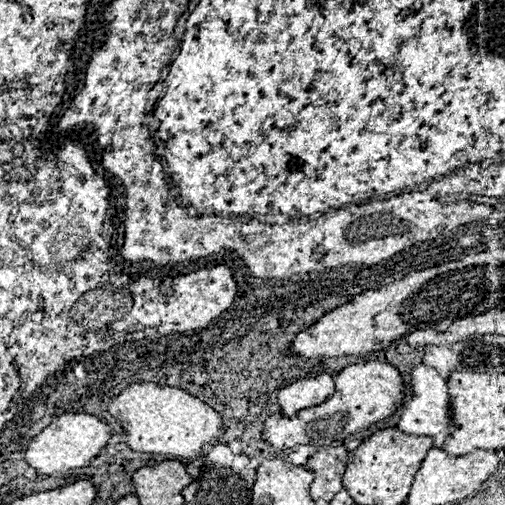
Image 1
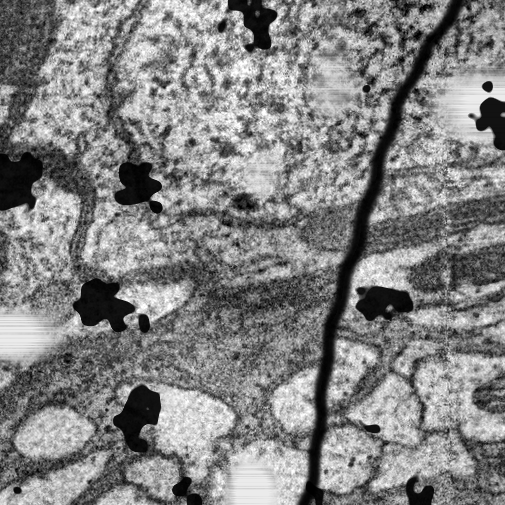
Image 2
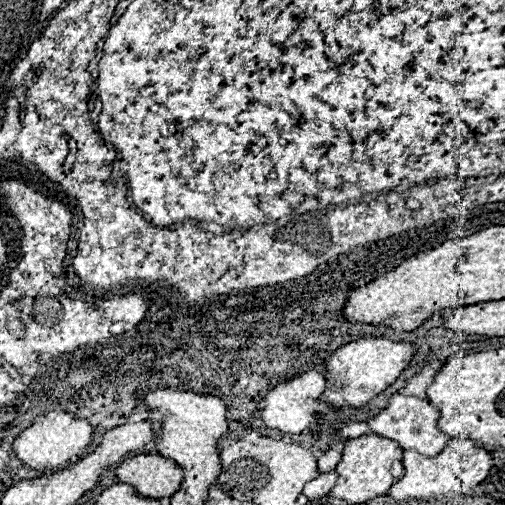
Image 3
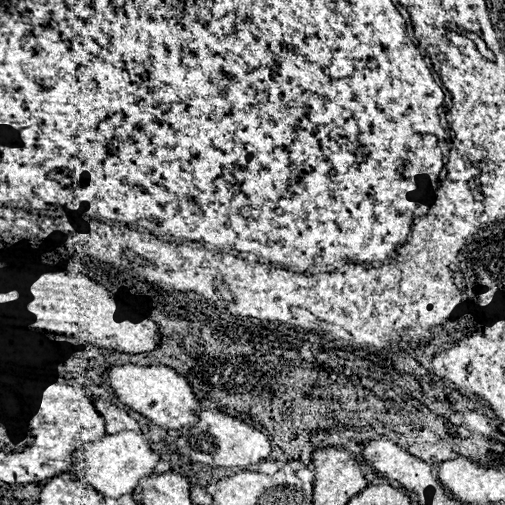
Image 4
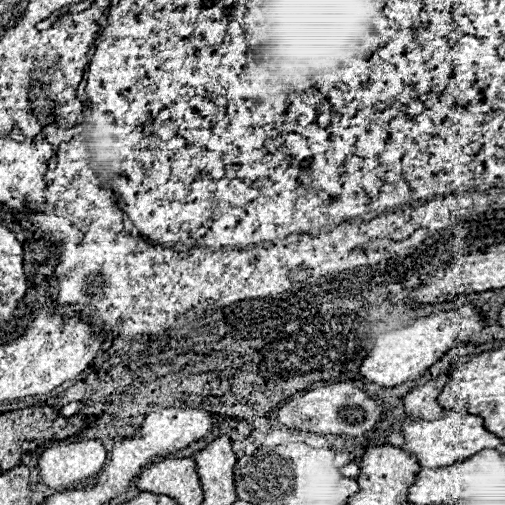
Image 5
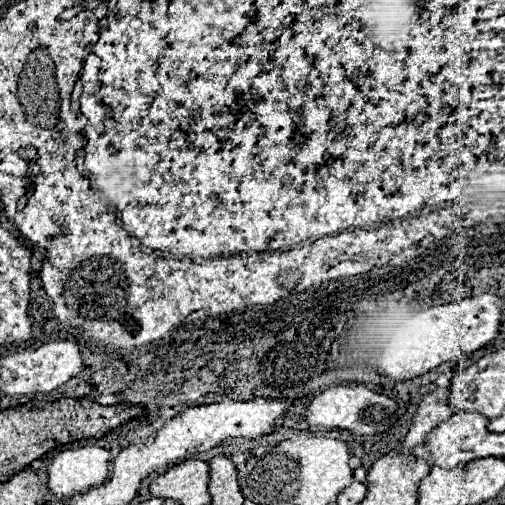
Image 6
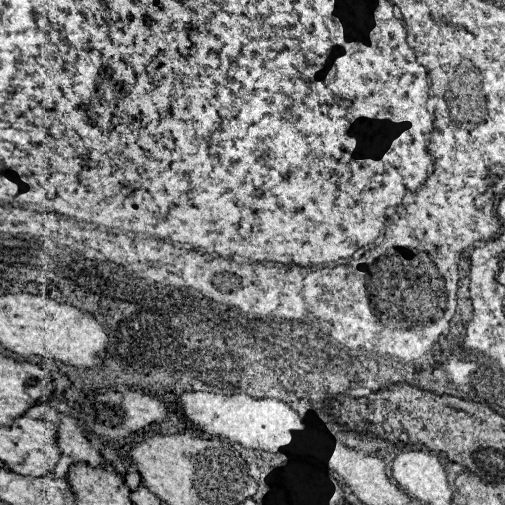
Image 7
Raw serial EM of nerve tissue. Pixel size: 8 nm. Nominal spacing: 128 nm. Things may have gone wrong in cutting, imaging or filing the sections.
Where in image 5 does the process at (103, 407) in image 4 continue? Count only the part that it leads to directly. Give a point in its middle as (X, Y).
(421, 402)

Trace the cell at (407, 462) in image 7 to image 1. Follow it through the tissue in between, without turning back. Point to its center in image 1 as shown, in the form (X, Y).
(72, 440)

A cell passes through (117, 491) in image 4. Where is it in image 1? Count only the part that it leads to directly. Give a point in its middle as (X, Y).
(427, 413)

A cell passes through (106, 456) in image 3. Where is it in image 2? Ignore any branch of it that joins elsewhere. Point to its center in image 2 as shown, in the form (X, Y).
(35, 501)

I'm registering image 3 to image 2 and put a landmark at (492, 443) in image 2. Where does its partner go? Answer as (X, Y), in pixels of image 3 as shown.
(501, 446)

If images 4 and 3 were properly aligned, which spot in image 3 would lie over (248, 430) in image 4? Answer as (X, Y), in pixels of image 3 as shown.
(291, 399)

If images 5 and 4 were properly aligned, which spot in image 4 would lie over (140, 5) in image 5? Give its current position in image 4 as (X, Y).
(393, 33)

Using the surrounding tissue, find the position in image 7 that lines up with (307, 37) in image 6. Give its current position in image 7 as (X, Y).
(197, 37)

